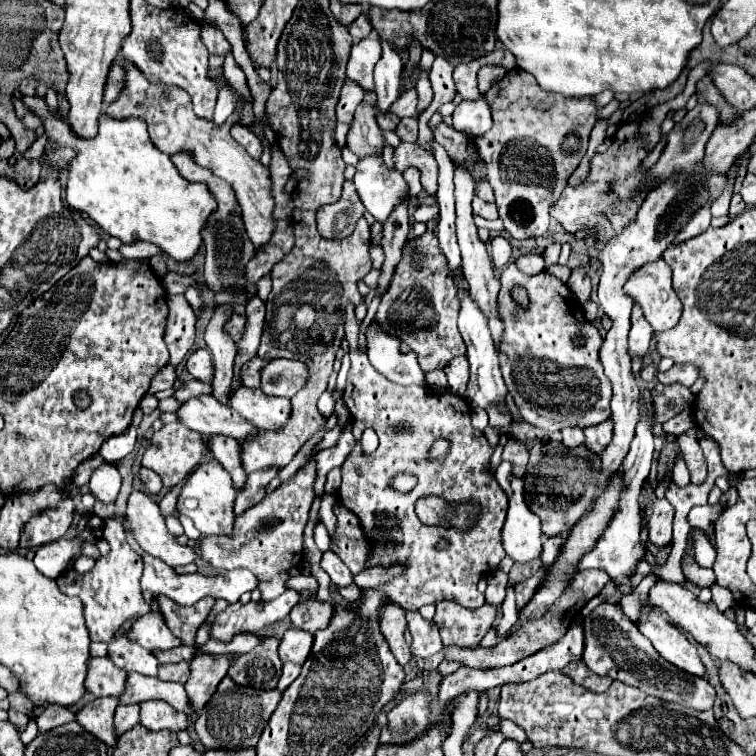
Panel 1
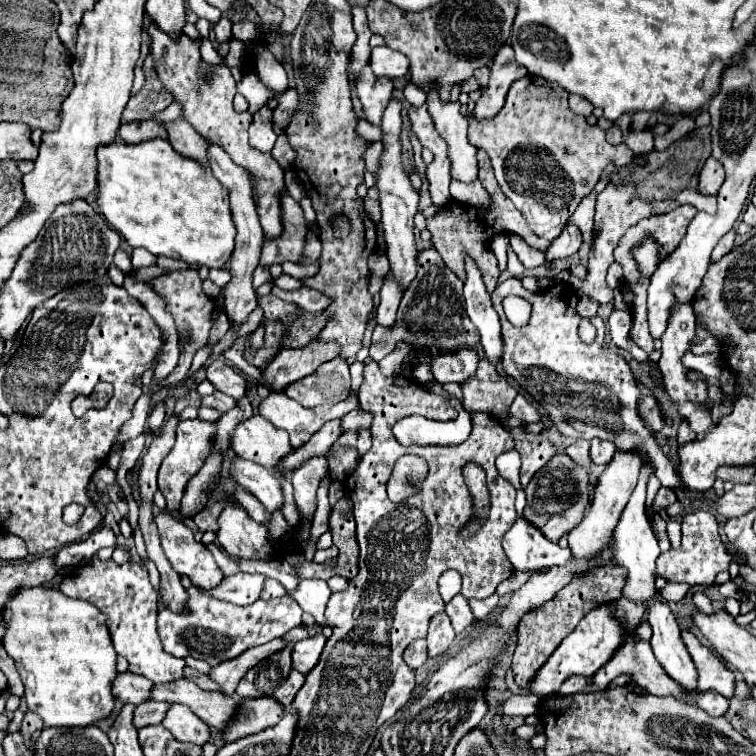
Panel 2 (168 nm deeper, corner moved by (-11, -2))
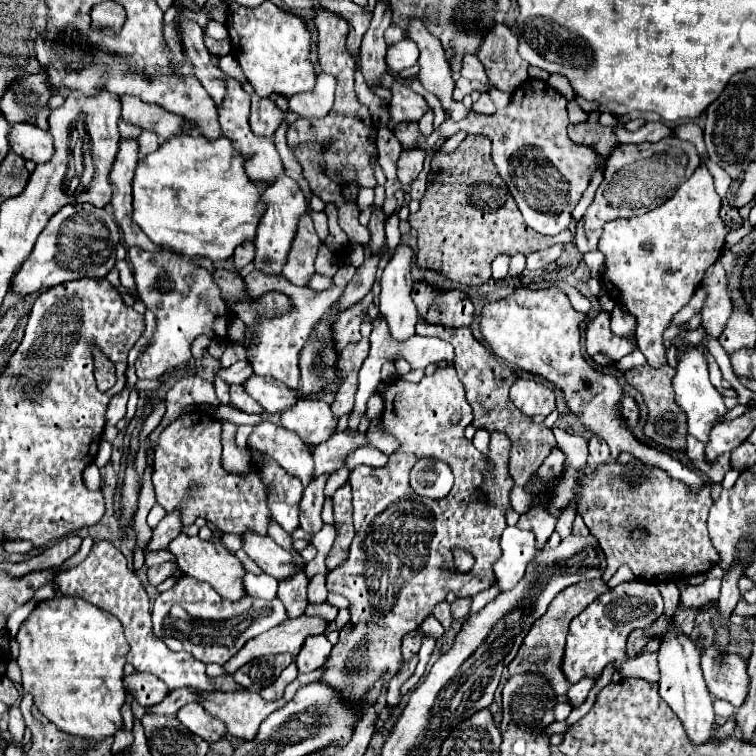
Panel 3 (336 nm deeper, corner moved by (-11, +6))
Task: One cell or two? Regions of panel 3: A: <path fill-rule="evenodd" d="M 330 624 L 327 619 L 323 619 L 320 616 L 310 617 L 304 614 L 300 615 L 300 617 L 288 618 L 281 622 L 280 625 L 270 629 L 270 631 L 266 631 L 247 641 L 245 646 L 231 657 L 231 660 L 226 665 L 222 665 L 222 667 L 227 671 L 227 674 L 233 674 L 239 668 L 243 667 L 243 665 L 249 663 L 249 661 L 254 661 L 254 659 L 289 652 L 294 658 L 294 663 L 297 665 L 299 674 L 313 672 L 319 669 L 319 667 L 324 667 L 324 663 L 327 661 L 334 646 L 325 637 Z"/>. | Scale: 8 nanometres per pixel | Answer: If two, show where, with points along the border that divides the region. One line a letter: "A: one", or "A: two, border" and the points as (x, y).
A: two, border (325, 634), (310, 635), (304, 641), (295, 658)

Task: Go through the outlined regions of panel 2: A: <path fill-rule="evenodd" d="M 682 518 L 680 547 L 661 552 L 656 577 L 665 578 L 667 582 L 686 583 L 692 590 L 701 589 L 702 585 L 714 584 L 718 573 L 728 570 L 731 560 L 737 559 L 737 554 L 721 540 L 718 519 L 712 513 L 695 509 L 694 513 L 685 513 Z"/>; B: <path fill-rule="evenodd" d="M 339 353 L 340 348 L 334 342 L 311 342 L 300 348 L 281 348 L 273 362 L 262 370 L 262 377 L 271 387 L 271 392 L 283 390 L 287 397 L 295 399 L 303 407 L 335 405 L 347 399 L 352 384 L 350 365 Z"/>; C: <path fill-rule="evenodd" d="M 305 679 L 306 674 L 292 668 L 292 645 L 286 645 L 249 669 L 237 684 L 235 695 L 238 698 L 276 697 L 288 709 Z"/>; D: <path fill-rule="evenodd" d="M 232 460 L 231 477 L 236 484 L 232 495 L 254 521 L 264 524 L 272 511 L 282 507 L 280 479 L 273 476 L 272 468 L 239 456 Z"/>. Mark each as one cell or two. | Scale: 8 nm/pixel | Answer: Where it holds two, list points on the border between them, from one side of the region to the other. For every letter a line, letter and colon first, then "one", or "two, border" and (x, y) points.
A: one
B: two, border (338, 356), (325, 361), (313, 372), (294, 380), (283, 390)
C: two, border (292, 668), (286, 678), (272, 693), (272, 696)
D: two, border (235, 485), (248, 491), (269, 513)

